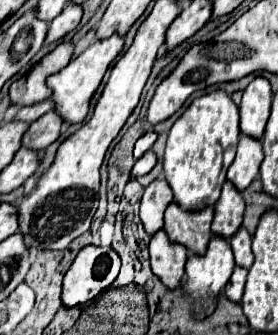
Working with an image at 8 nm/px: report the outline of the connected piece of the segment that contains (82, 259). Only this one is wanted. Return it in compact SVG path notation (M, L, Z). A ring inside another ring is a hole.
M85 246L79 250L63 278L63 304L77 306L93 300L111 286L121 268L121 258L113 246Z

